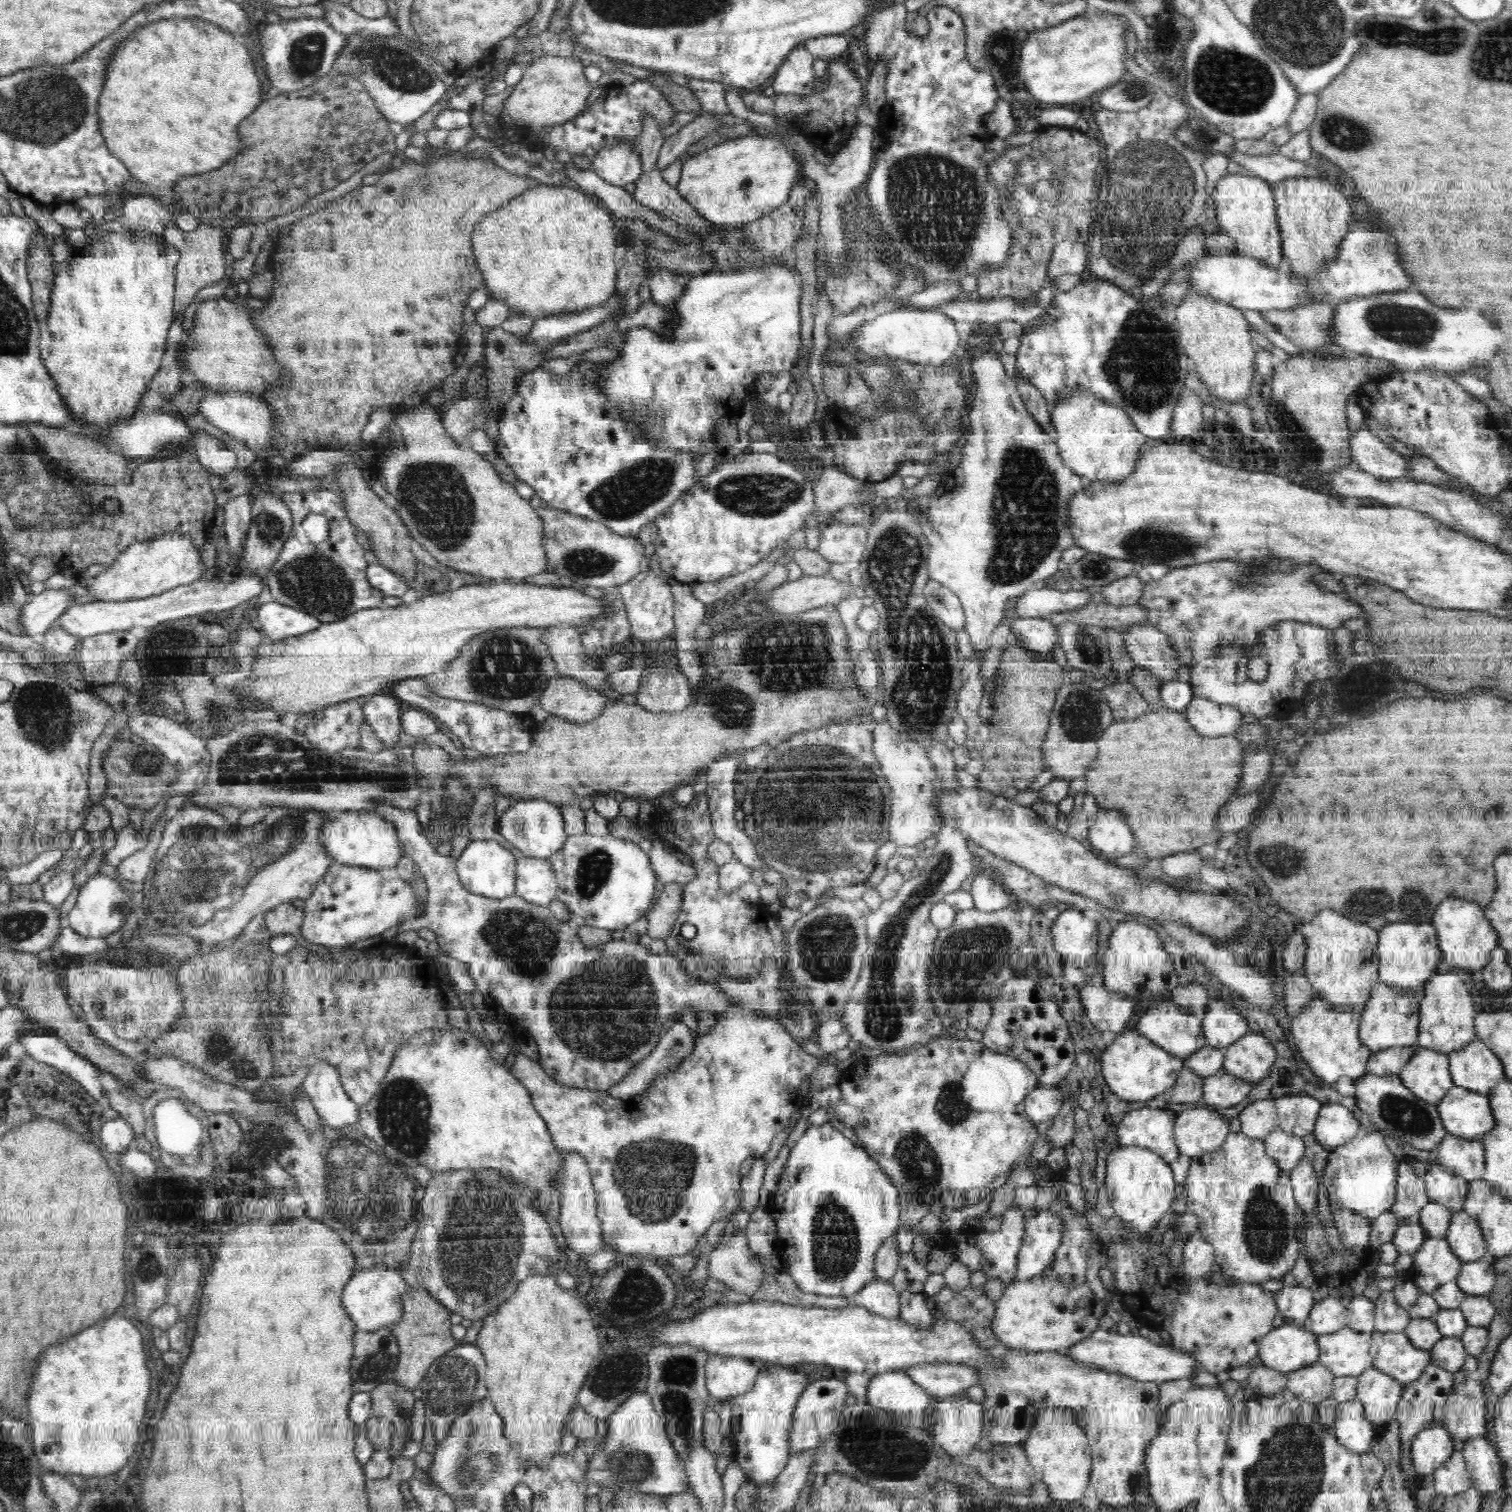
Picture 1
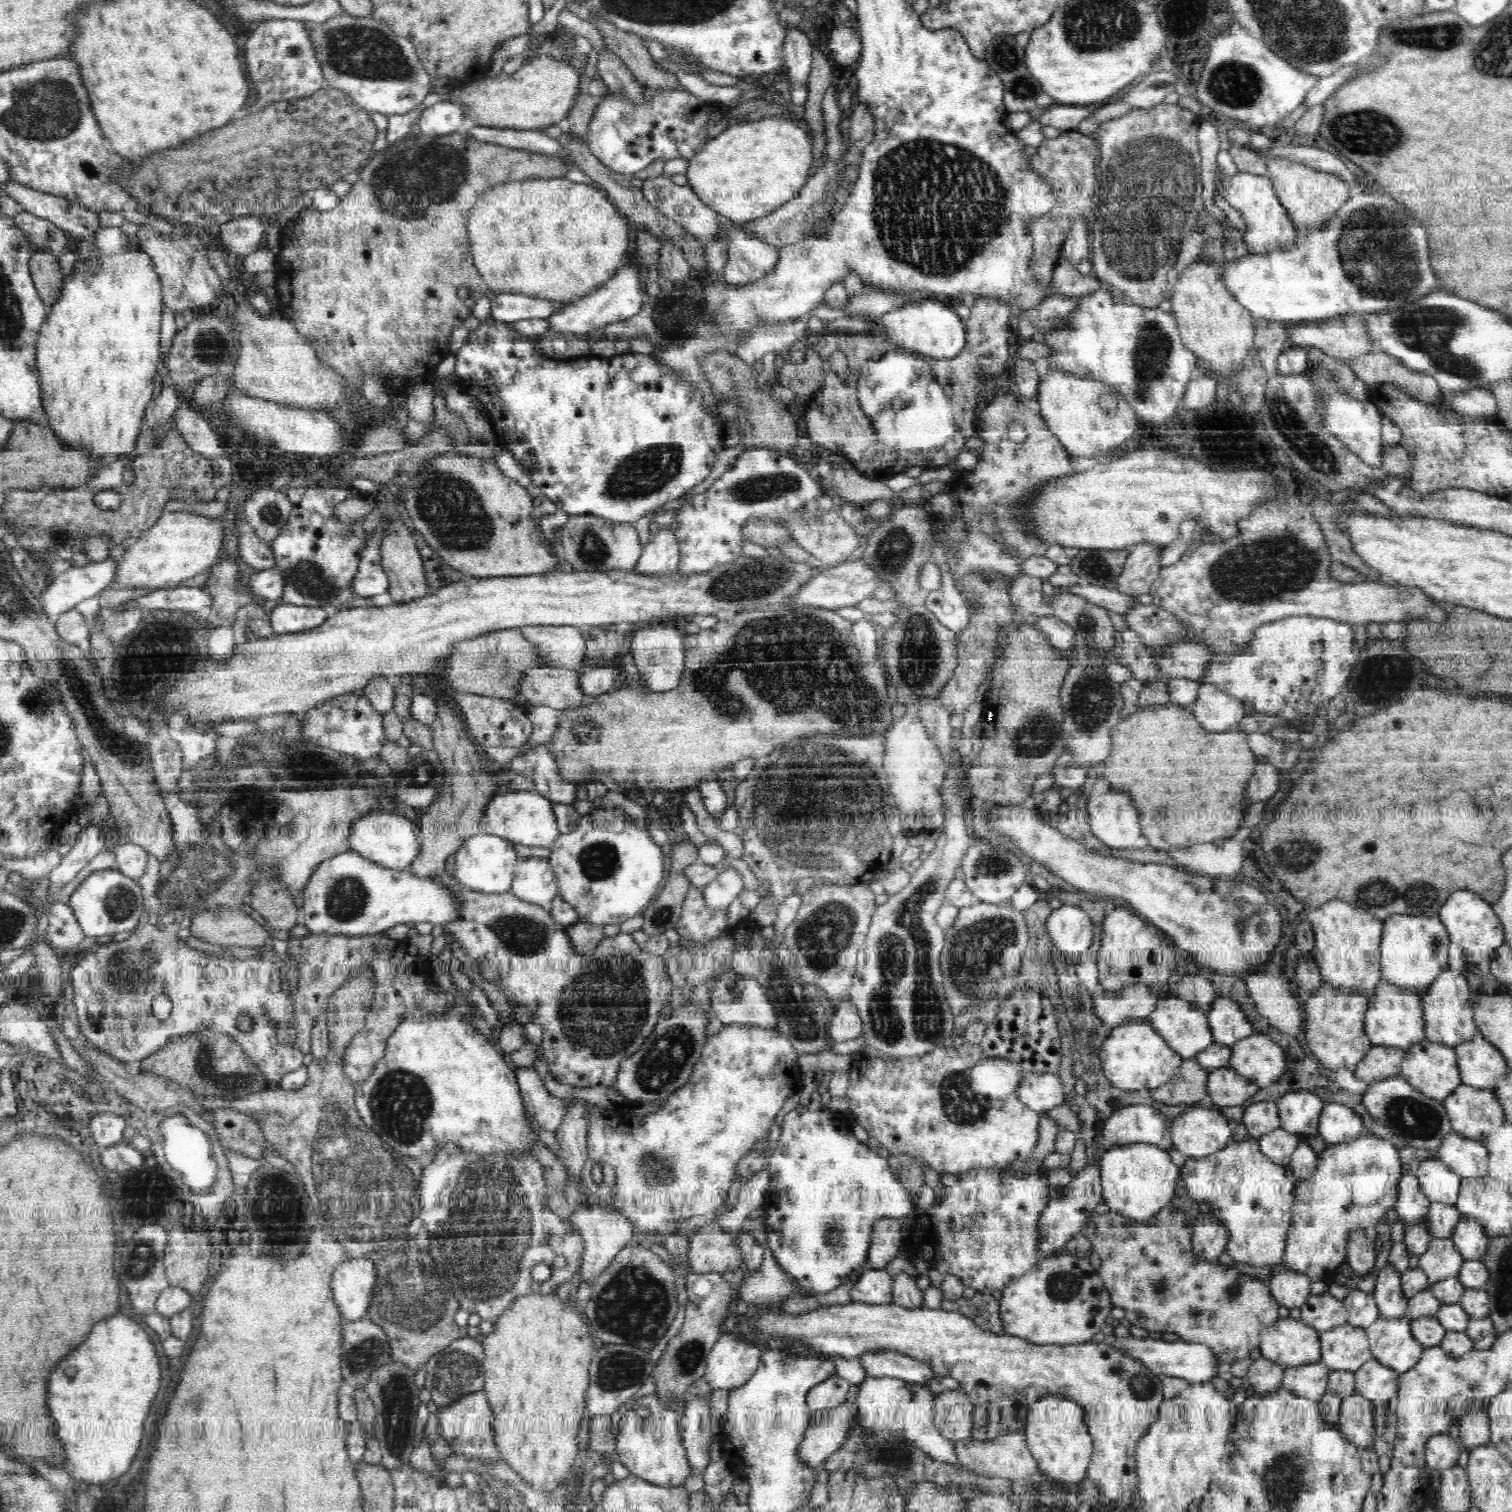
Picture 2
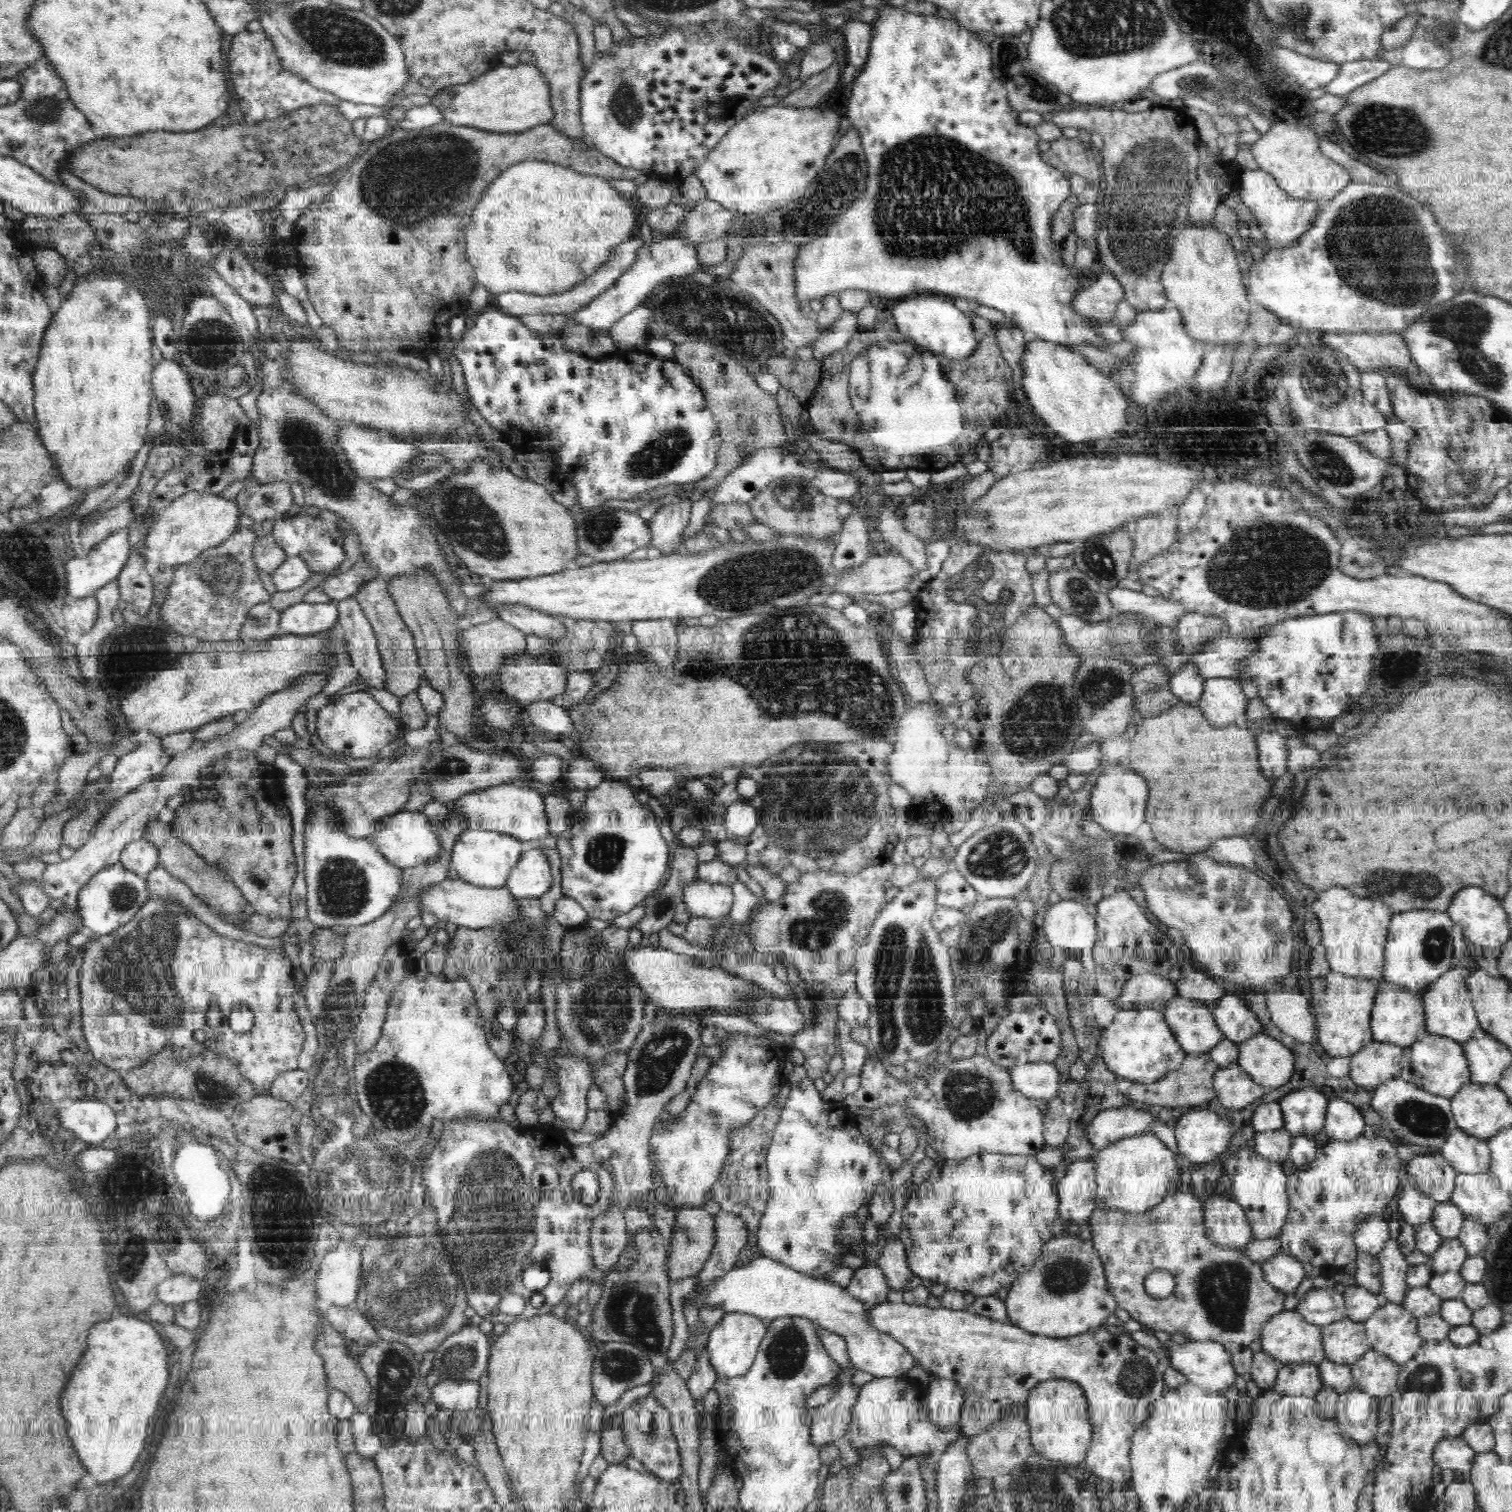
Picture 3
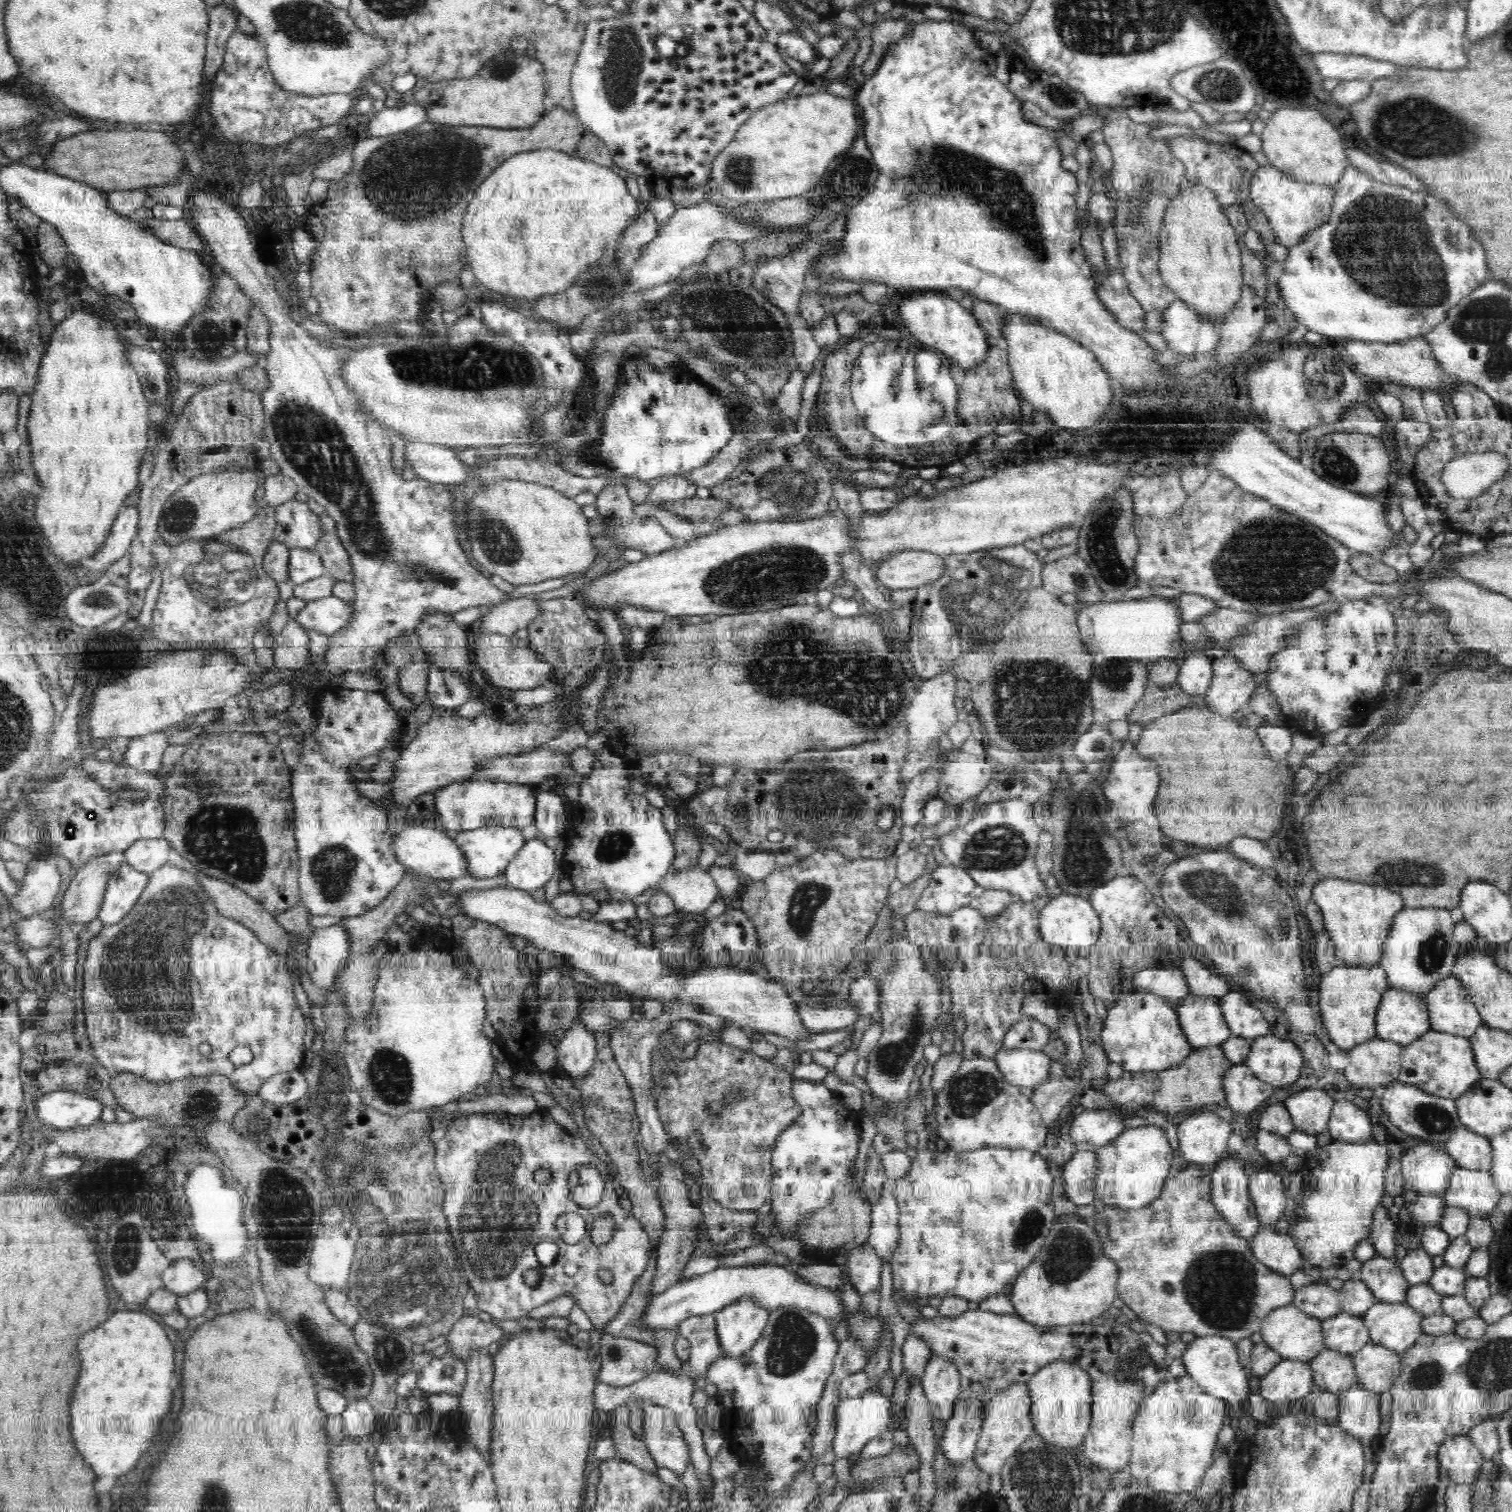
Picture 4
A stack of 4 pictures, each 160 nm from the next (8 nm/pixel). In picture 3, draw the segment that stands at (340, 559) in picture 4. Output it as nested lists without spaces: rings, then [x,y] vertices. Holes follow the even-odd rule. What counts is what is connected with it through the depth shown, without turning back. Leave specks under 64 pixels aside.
[[[380,576],[376,580],[368,580],[354,596],[375,632],[386,673],[385,689],[400,699],[410,692],[415,692],[423,679],[423,668],[419,663],[413,634],[402,620],[398,607],[387,591],[386,580]]]

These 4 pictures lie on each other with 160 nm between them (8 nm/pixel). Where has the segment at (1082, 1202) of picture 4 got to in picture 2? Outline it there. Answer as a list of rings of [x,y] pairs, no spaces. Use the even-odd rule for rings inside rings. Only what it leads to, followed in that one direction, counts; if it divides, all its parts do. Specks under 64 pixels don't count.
[[[1088,1164],[1078,1175],[1070,1180],[1061,1190],[1058,1199],[1052,1199],[1050,1206],[1042,1212],[1038,1228],[1041,1228],[1041,1245],[1038,1252],[1041,1259],[1049,1258],[1056,1250],[1062,1249],[1078,1232],[1083,1230],[1083,1225],[1095,1214],[1095,1208],[1103,1202],[1102,1185],[1100,1180],[1099,1165]]]

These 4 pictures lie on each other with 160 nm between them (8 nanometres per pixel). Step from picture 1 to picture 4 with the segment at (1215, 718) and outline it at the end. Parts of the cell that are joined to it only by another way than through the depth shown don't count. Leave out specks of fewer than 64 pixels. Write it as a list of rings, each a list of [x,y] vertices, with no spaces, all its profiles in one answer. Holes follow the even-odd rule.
[[[1213,654],[1213,677],[1210,688],[1205,692],[1204,706],[1223,717],[1232,717],[1234,712],[1243,710],[1249,698],[1258,688],[1258,682],[1254,681],[1254,673],[1249,672],[1237,662],[1236,658],[1224,654]]]

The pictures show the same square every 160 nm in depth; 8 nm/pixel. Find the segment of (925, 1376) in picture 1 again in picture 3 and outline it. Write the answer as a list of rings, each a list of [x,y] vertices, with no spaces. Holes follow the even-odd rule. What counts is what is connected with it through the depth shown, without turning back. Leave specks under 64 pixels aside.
[[[763,1255],[746,1266],[732,1268],[720,1279],[714,1280],[710,1287],[694,1290],[685,1300],[696,1308],[714,1307],[728,1313],[753,1314],[766,1321],[784,1316],[808,1318],[823,1329],[844,1337],[853,1366],[878,1379],[901,1377],[918,1364],[916,1358],[893,1336],[876,1330],[869,1322],[872,1304],[854,1298],[836,1283],[811,1278]]]

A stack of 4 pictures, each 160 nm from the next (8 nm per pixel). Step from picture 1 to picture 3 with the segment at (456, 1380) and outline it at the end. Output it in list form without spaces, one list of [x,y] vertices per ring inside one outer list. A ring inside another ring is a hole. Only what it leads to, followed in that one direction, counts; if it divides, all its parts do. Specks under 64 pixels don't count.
[[[468,1323],[467,1326],[462,1327],[462,1330],[455,1331],[445,1338],[434,1350],[431,1368],[439,1370],[439,1380],[452,1378],[478,1381],[487,1370],[492,1340],[493,1336],[483,1333],[478,1326]]]

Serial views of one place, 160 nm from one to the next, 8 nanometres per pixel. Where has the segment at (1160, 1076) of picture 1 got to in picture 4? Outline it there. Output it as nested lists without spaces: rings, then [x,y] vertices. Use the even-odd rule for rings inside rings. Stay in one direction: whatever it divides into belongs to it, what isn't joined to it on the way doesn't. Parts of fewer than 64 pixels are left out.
[[[1138,991],[1124,996],[1124,1000],[1116,1002],[1106,1009],[1104,1027],[1101,1031],[1101,1043],[1110,1062],[1120,1064],[1126,1072],[1158,1072],[1179,1065],[1189,1057],[1194,1048],[1181,1029],[1178,1021],[1178,1010],[1168,1006],[1166,998],[1151,992]]]

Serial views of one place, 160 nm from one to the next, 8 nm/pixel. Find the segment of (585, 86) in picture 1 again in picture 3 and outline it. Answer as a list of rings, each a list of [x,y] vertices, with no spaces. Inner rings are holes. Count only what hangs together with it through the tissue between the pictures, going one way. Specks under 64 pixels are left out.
[[[520,62],[517,66],[499,64],[466,84],[440,89],[430,102],[442,111],[444,120],[456,126],[472,126],[490,132],[521,133],[551,123],[555,115],[550,105],[550,85],[532,62]]]

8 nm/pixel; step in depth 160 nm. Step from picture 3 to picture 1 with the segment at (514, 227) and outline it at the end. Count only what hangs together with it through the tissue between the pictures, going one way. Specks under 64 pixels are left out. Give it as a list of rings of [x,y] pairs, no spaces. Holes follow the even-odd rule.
[[[538,184],[525,190],[503,206],[486,214],[472,232],[473,256],[481,270],[491,299],[507,304],[516,314],[540,319],[584,311],[603,304],[615,294],[616,242],[613,218],[600,208],[596,197],[576,188],[552,188]]]

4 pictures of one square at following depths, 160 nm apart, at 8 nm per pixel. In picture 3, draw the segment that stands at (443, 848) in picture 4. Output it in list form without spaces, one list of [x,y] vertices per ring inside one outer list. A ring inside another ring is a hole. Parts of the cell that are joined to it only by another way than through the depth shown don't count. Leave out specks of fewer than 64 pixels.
[[[400,811],[398,814],[384,818],[377,832],[370,835],[376,843],[378,852],[386,857],[388,863],[402,870],[428,864],[430,861],[437,861],[444,853],[441,850],[441,841],[433,831],[433,826],[422,811]]]

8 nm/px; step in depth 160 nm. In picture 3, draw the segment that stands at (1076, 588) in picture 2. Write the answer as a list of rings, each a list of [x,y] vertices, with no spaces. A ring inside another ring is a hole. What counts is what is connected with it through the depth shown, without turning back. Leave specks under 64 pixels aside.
[[[1112,587],[1105,592],[1114,610],[1126,614],[1141,614],[1151,618],[1155,624],[1171,627],[1187,610],[1175,600],[1164,597],[1148,596],[1142,591]]]

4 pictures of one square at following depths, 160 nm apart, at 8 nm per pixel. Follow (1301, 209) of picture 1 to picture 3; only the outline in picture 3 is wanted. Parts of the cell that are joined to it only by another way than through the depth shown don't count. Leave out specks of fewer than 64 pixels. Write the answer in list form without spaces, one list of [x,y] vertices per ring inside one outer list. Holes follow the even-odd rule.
[[[1285,121],[1272,124],[1272,128],[1261,135],[1260,140],[1251,144],[1250,151],[1259,168],[1269,172],[1290,198],[1306,198],[1321,203],[1334,198],[1335,194],[1351,182],[1351,176],[1345,167],[1334,162],[1320,149],[1314,132],[1296,124],[1286,124]]]

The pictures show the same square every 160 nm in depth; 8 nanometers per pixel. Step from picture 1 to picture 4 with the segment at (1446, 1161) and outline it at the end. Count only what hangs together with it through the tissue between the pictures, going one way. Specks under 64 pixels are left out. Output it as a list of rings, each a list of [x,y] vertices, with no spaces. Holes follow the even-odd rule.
[[[1460,1126],[1445,1142],[1445,1151],[1458,1167],[1468,1170],[1491,1170],[1493,1154],[1489,1137]]]

